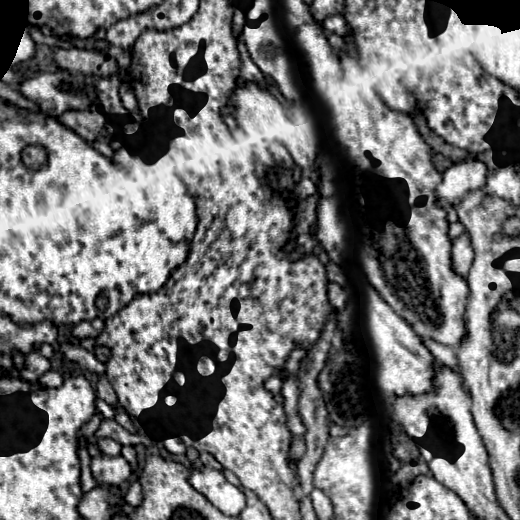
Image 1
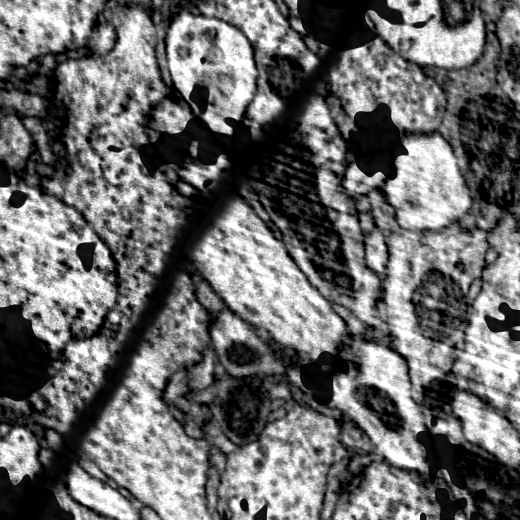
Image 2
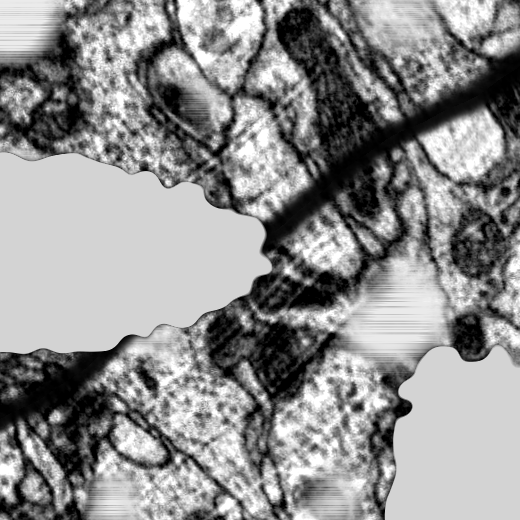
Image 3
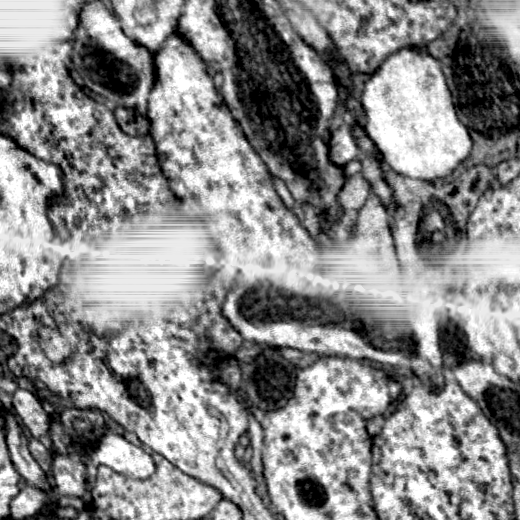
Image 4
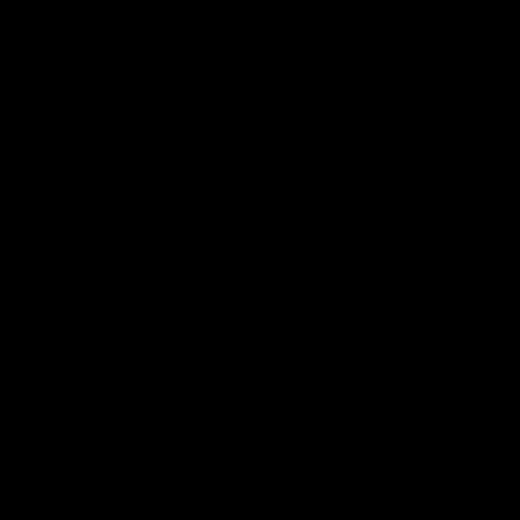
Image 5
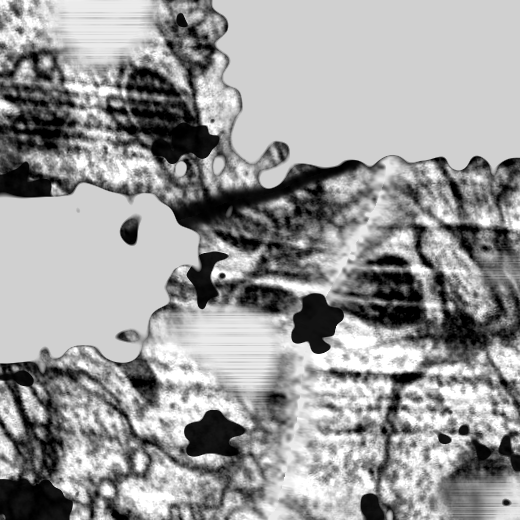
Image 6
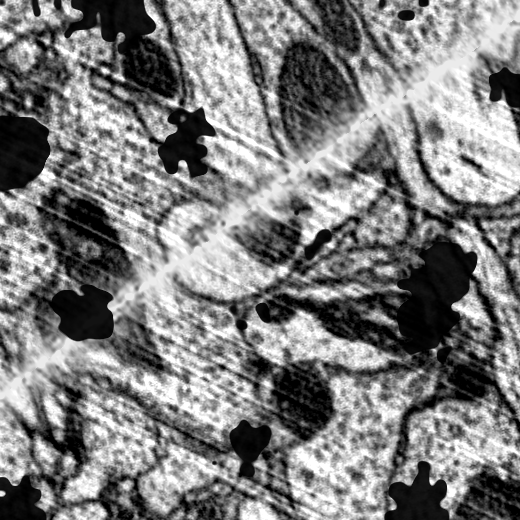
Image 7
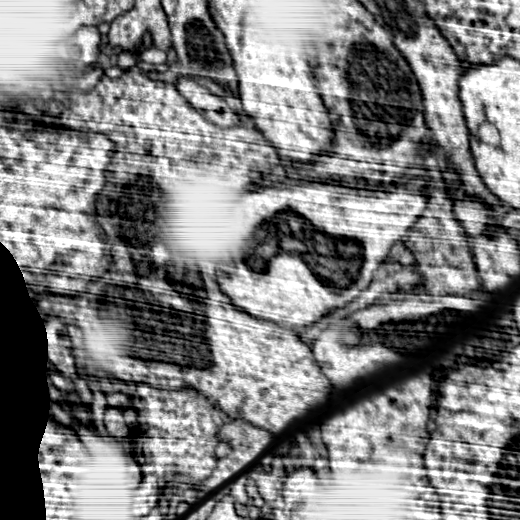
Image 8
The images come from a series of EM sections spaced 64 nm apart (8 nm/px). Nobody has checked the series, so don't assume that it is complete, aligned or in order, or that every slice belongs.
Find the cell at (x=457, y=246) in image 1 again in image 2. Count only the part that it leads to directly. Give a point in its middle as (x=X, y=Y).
(x=375, y=245)

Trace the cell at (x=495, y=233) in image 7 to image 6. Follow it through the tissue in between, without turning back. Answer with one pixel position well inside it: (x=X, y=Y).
(x=479, y=191)

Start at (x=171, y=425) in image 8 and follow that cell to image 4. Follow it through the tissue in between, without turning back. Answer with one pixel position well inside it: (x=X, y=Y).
(x=75, y=433)

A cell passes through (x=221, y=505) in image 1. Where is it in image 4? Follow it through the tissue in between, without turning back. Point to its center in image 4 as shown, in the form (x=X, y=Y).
(x=115, y=453)

